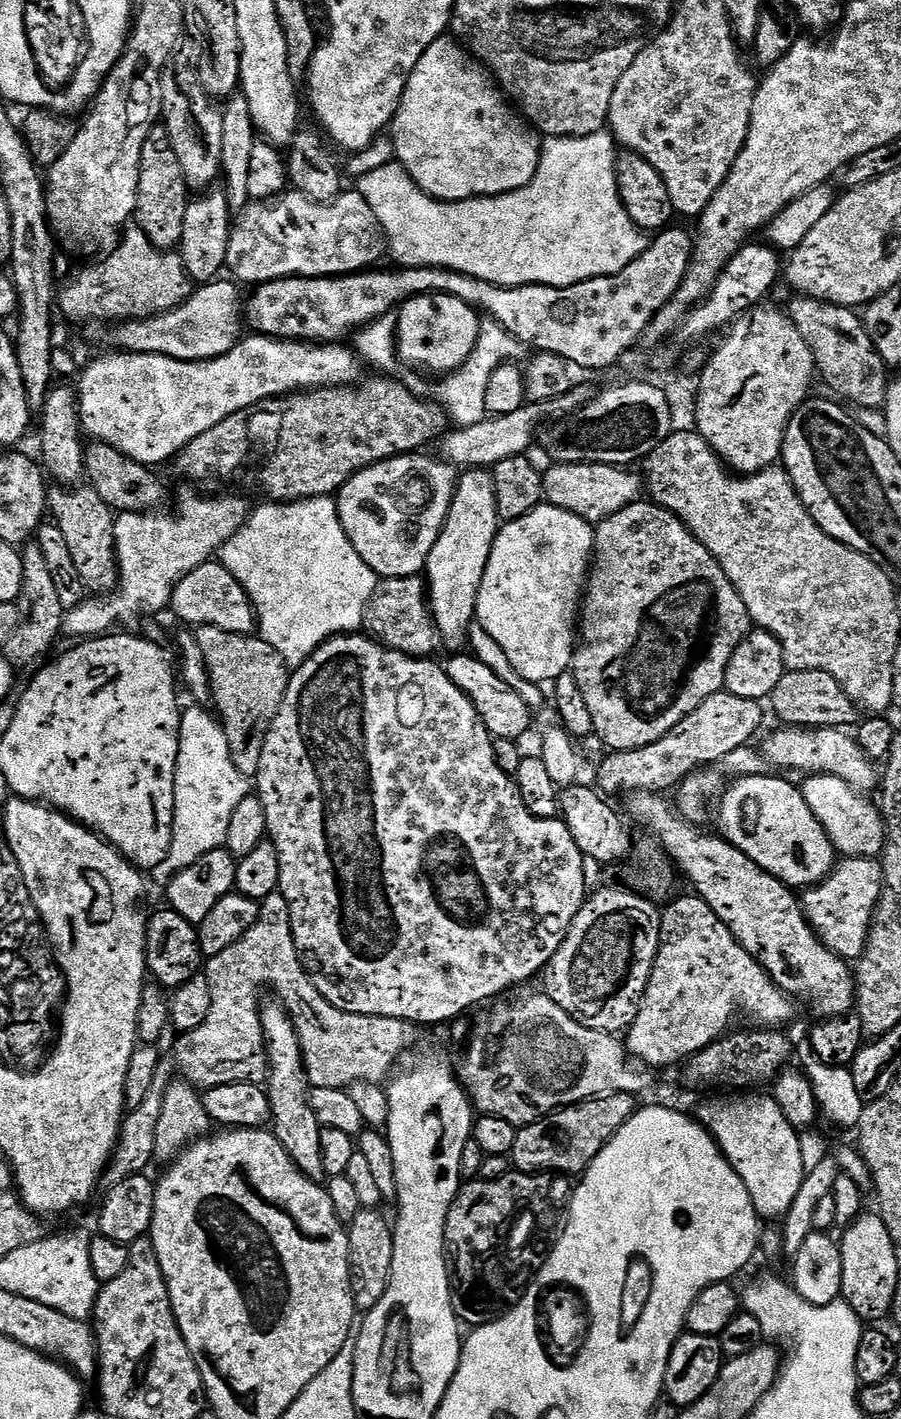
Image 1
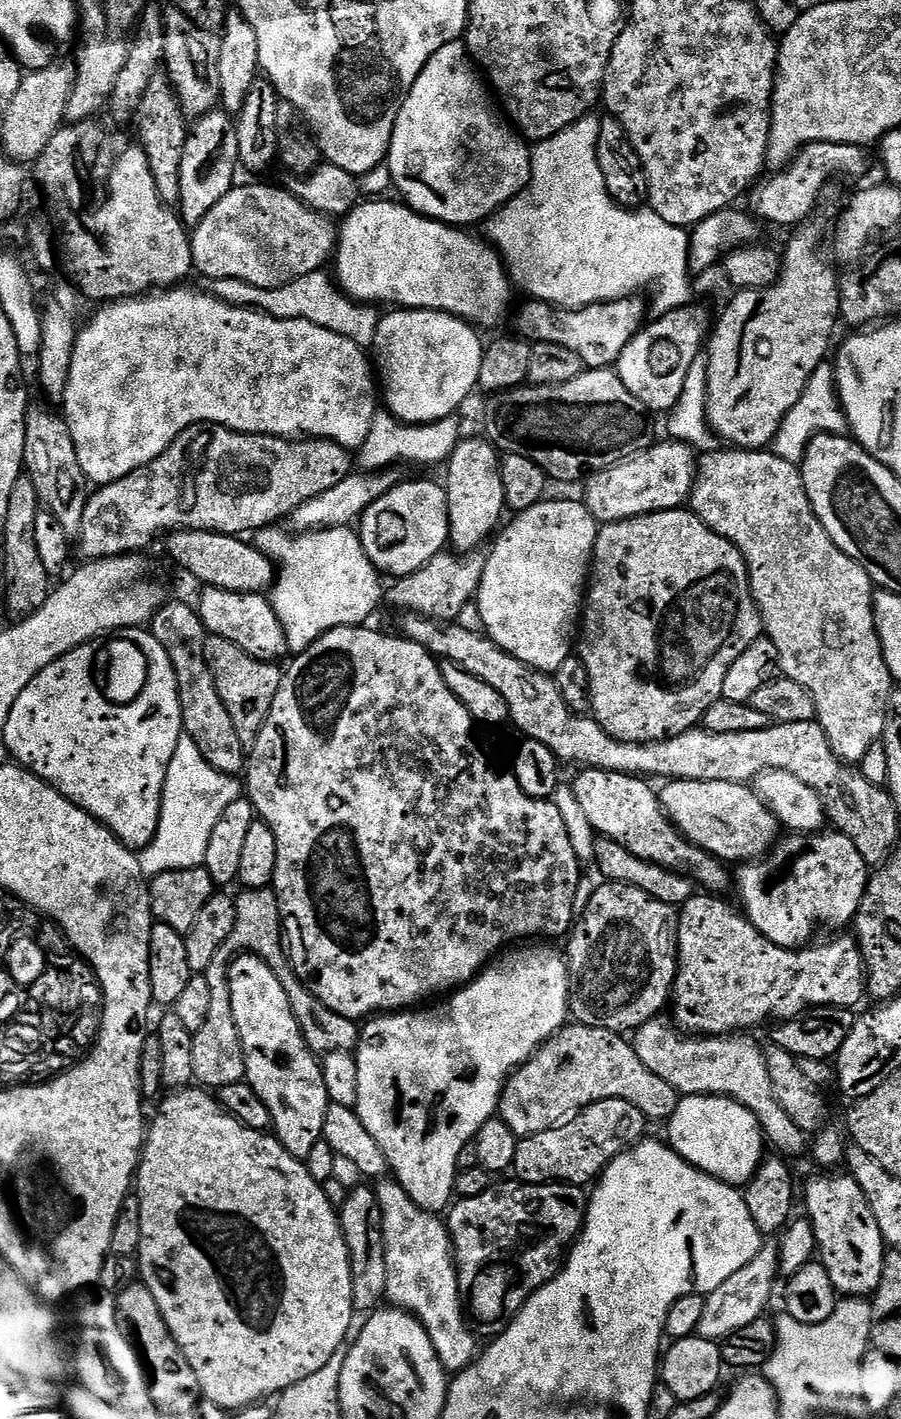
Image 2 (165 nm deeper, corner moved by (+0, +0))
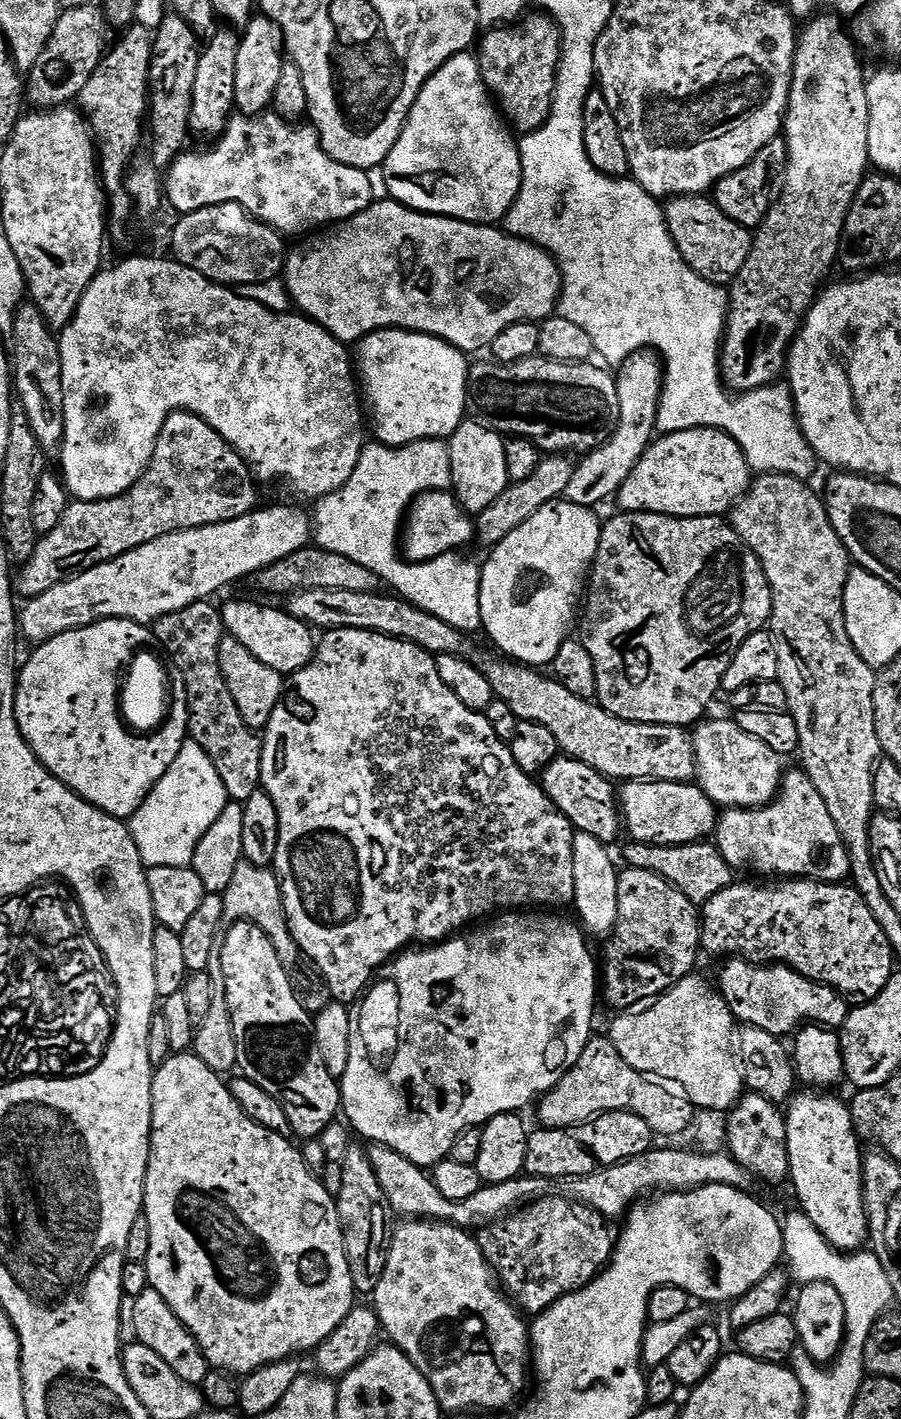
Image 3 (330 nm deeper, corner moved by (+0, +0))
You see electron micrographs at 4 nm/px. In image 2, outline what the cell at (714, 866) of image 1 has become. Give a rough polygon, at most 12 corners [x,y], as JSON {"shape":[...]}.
{"shape":[[585,767],[590,826],[630,854],[724,894],[729,865],[676,829],[647,779]]}

